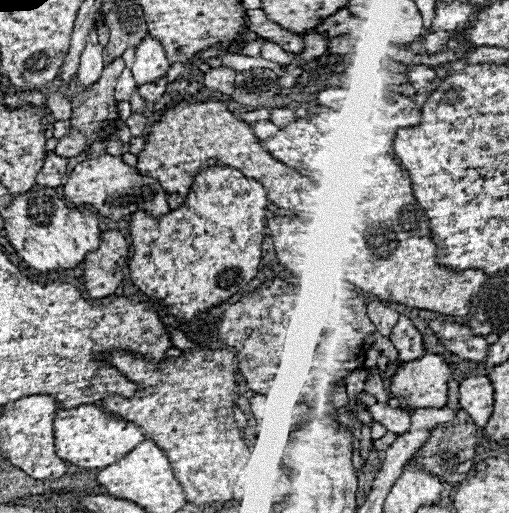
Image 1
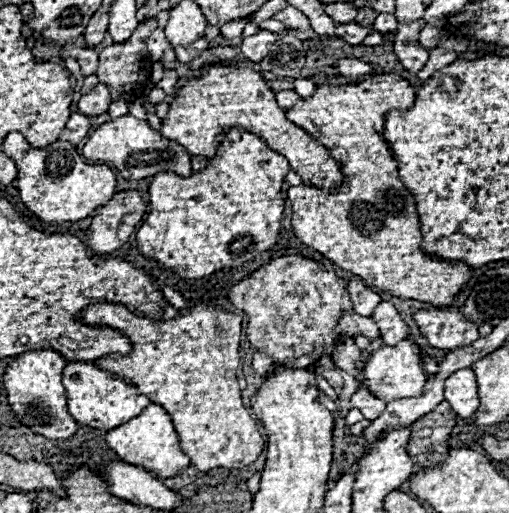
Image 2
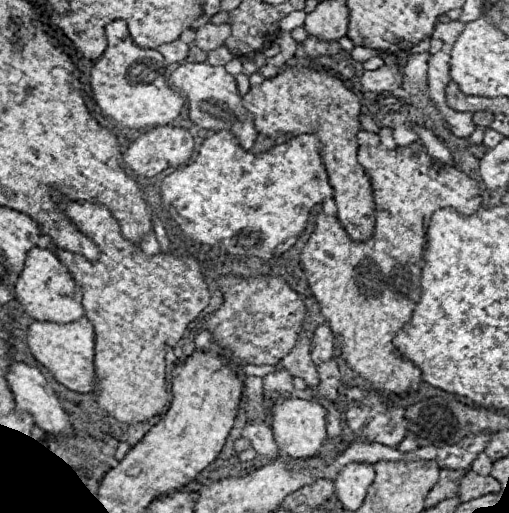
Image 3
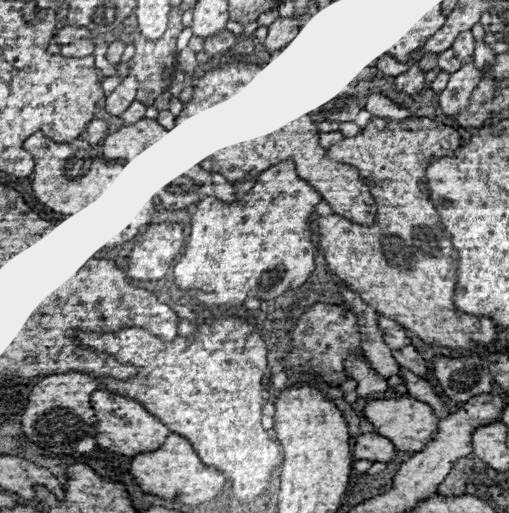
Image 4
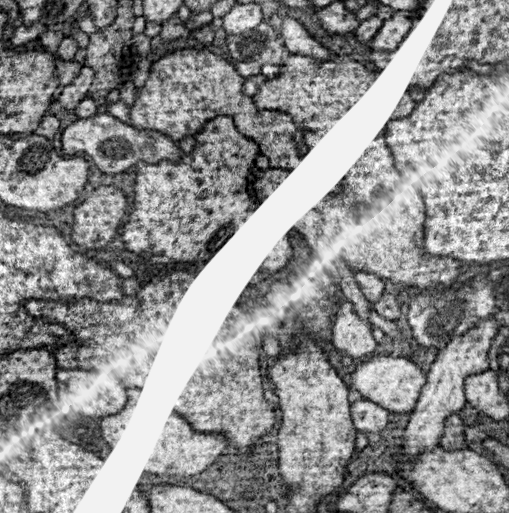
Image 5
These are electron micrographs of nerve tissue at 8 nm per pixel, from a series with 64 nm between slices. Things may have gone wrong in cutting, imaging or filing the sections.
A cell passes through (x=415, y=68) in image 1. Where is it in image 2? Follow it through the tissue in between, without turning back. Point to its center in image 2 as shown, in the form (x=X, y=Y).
(x=406, y=47)

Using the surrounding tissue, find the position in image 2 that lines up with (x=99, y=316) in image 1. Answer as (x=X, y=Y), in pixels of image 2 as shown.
(x=101, y=271)

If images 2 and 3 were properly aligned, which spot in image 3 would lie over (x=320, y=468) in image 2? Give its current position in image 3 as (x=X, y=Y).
(x=191, y=469)

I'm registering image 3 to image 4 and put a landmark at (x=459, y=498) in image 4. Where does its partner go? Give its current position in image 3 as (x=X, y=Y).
(x=301, y=512)

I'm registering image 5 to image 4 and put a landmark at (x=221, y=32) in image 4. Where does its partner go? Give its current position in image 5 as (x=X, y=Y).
(x=176, y=23)

